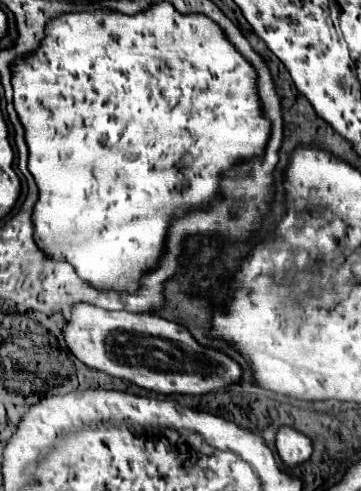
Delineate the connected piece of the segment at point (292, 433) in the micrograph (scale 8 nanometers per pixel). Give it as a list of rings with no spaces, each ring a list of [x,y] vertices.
[[[288,425],[280,427],[276,435],[276,447],[278,447],[280,459],[288,467],[294,467],[296,463],[306,461],[312,455],[312,439]]]

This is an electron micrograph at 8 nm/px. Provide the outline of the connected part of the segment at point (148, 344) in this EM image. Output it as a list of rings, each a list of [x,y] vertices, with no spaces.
[[[80,303],[70,313],[64,337],[70,351],[88,367],[164,395],[206,395],[242,379],[242,367],[232,357],[200,345],[186,327],[152,313],[106,311]]]

